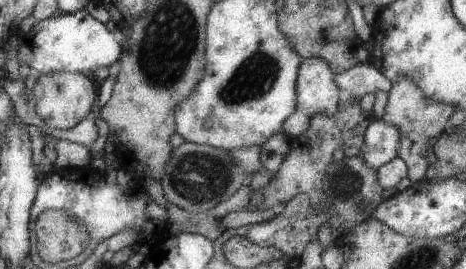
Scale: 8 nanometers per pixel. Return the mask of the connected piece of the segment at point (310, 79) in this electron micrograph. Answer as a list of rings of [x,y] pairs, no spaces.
[[[309,57],[300,62],[299,73],[296,78],[296,108],[293,109],[291,116],[283,122],[281,129],[281,132],[290,137],[292,141],[308,129],[309,121],[316,114],[324,114],[329,117],[336,113],[339,106],[339,100],[337,100],[339,90],[337,90],[333,77],[333,70],[324,58]]]

